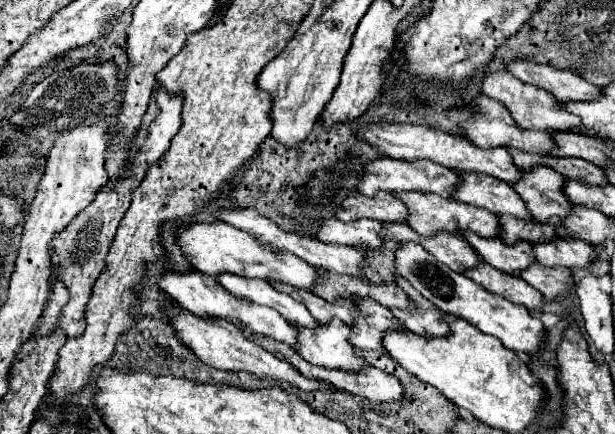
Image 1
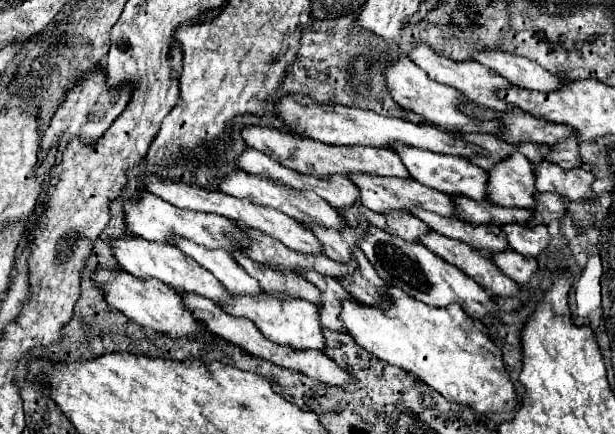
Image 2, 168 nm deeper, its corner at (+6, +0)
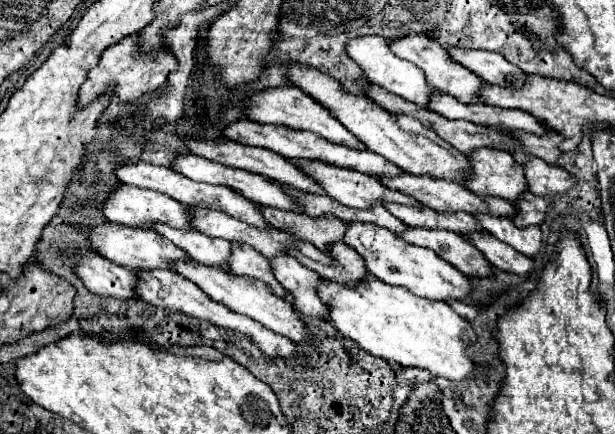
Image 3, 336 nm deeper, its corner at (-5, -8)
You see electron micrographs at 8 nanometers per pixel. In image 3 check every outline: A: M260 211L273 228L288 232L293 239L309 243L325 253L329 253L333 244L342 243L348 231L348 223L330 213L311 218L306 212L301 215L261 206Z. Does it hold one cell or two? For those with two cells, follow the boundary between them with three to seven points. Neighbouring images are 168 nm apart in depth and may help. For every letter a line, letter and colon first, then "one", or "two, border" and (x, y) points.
A: one

